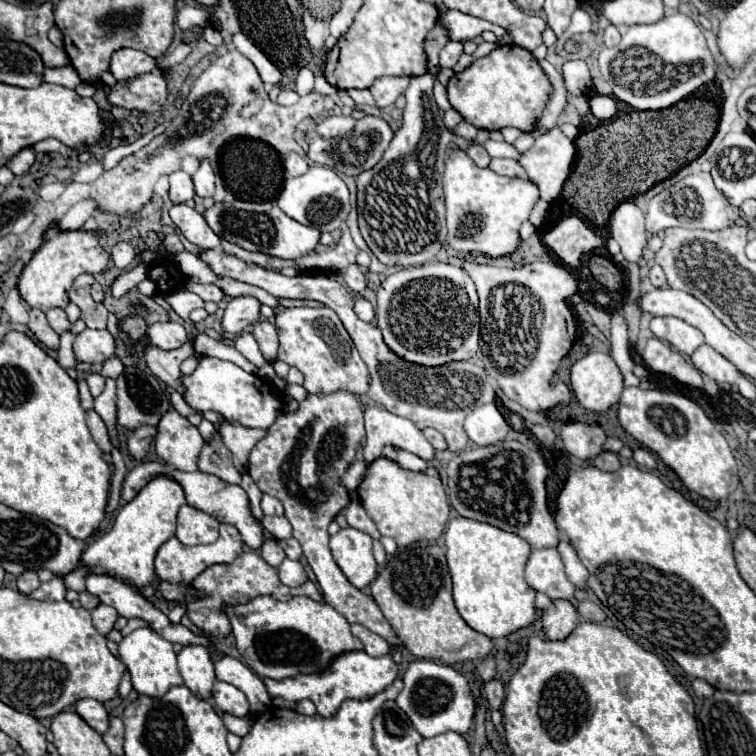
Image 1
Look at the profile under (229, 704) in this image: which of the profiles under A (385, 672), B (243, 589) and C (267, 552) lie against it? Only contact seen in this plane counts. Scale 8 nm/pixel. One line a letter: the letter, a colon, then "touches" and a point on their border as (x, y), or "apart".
A: apart
B: apart
C: apart

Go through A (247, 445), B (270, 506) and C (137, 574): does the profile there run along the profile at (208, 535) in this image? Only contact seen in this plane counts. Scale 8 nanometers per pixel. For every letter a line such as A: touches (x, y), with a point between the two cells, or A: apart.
A: apart
B: apart
C: touches (175, 518)

